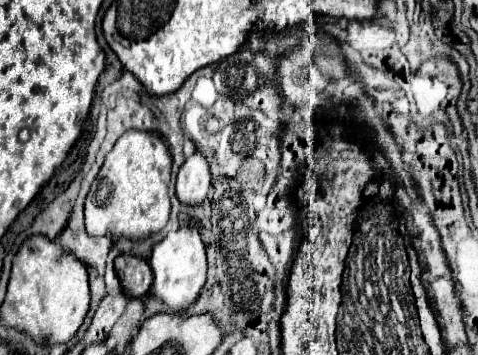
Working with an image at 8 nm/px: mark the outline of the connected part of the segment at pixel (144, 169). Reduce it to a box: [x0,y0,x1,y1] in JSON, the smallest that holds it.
[85,130,171,240]

